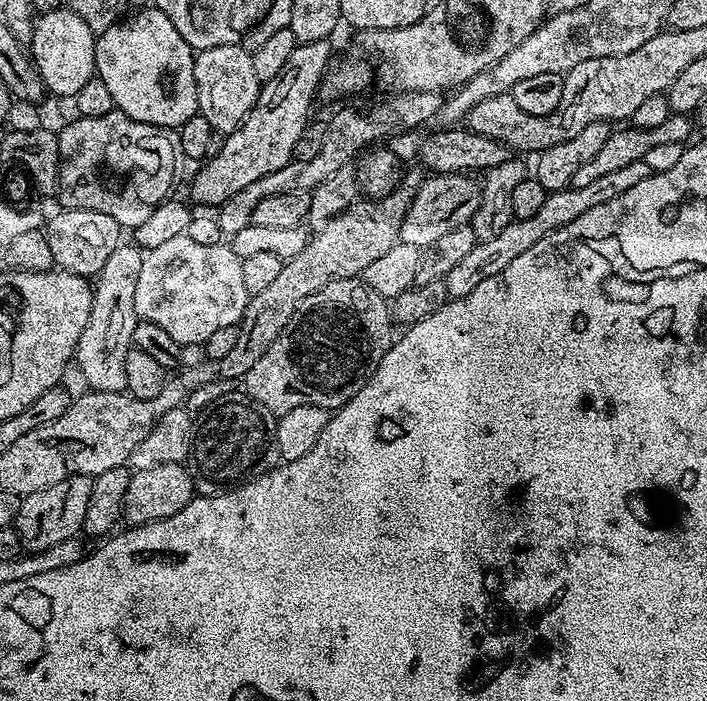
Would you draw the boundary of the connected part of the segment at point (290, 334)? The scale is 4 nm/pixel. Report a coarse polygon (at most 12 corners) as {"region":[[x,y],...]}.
{"region":[[363,279],[297,304],[250,366],[273,414],[335,410],[394,339],[389,301]]}

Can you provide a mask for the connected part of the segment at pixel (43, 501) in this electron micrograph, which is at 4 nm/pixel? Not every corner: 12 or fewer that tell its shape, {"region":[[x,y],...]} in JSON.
{"region":[[91,476],[21,499],[14,527],[25,553],[83,529]]}

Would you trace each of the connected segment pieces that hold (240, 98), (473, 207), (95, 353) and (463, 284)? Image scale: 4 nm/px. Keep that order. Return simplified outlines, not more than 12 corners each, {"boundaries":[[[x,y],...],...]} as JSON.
{"boundaries":[[[243,43],[195,53],[199,115],[238,130],[260,97]],[[429,175],[402,218],[400,243],[425,248],[469,223],[481,181]],[[122,242],[94,278],[75,367],[93,392],[126,389],[144,252]],[[642,159],[590,186],[550,192],[444,276],[449,297],[506,270],[538,238],[652,175]]]}

